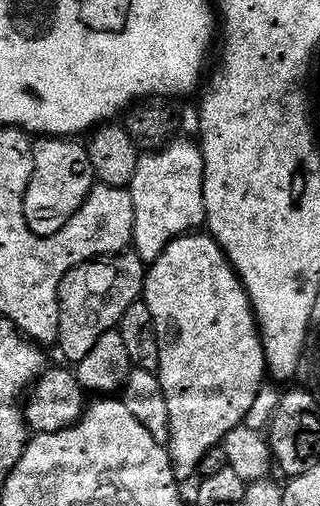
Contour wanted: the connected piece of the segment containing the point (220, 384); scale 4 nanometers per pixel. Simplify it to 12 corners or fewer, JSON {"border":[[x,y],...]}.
{"border":[[207,233],[147,267],[171,468],[246,424],[268,374]]}

